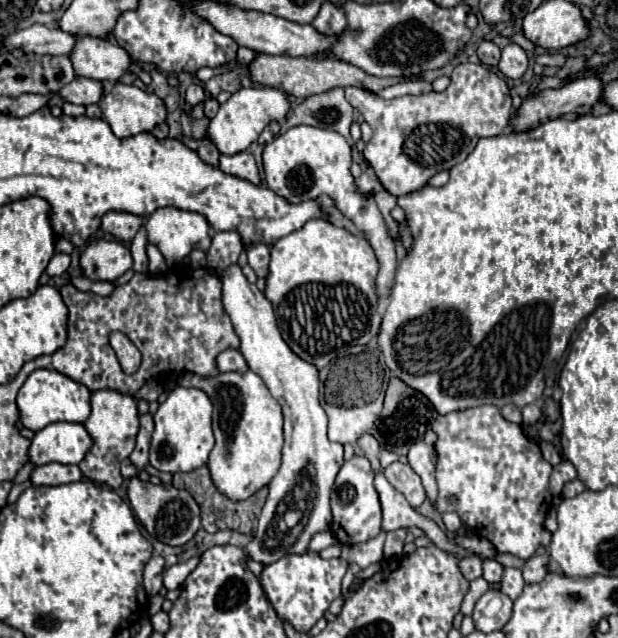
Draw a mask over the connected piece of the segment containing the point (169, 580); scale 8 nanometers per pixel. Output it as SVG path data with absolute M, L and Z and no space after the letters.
M200 555L192 557L190 561L186 563L178 563L178 565L172 565L164 571L164 587L166 589L180 589L180 585L184 583L184 579L196 569L196 565L200 563Z

